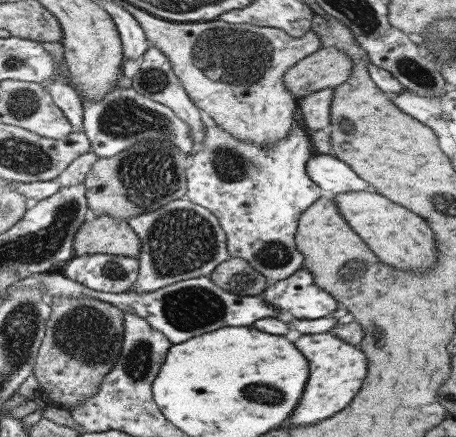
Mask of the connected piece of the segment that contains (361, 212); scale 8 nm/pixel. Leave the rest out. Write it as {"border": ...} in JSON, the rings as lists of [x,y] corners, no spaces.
{"border":[[[349,190],[333,195],[333,198],[338,212],[349,227],[383,263],[399,267],[399,269],[407,269],[407,271],[431,269],[437,263],[439,252],[435,246],[434,233],[419,215],[415,215],[409,209],[385,199],[379,193],[371,193],[371,191]]]}

